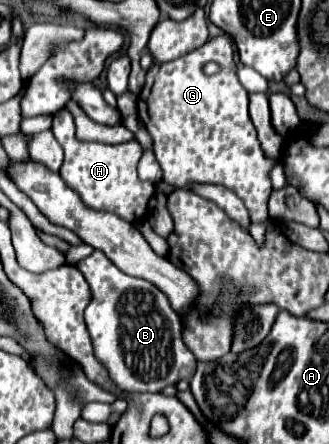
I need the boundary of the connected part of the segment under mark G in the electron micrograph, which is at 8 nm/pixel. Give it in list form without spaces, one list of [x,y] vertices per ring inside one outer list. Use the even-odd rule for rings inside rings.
[[[217,36],[179,60],[155,64],[147,72],[147,84],[137,96],[139,118],[153,136],[155,158],[163,170],[165,184],[173,188],[221,184],[245,202],[253,222],[267,222],[269,230],[279,230],[267,214],[271,194],[269,170],[275,160],[263,156],[257,130],[247,112],[249,96],[241,82],[237,82],[235,70],[233,46],[227,36]],[[209,60],[221,64],[219,74],[203,74],[203,64]]]

